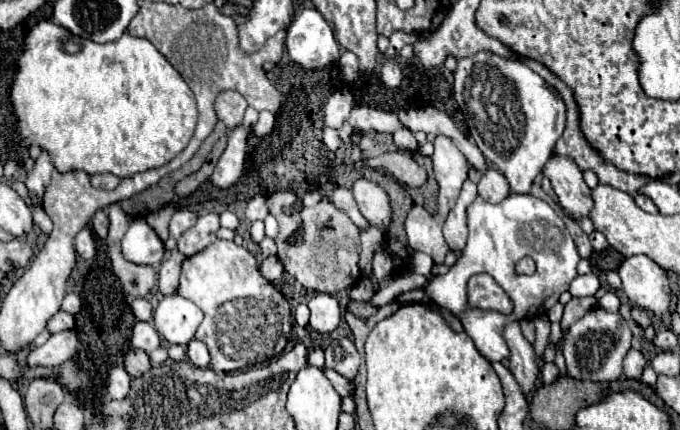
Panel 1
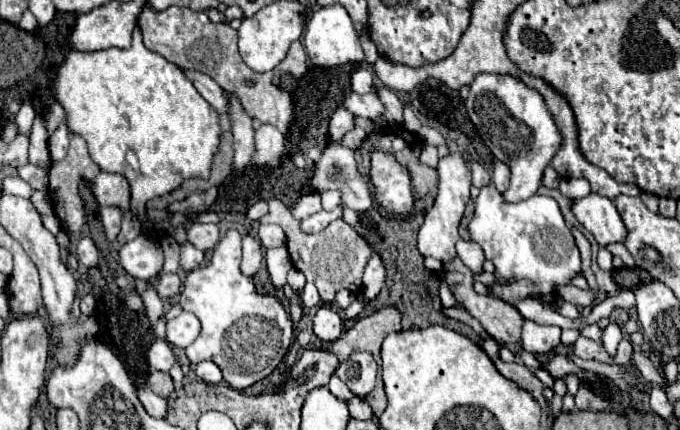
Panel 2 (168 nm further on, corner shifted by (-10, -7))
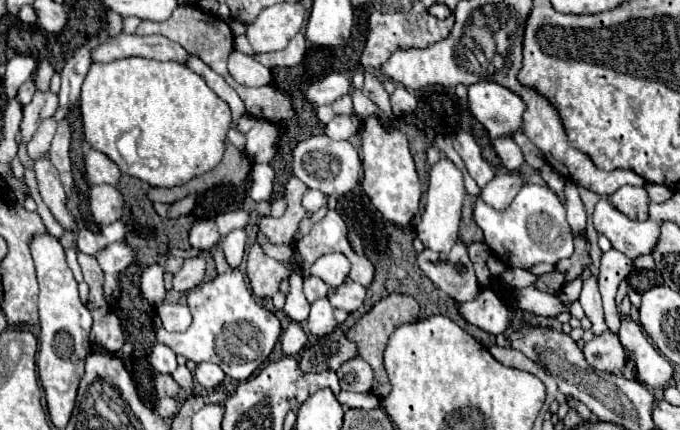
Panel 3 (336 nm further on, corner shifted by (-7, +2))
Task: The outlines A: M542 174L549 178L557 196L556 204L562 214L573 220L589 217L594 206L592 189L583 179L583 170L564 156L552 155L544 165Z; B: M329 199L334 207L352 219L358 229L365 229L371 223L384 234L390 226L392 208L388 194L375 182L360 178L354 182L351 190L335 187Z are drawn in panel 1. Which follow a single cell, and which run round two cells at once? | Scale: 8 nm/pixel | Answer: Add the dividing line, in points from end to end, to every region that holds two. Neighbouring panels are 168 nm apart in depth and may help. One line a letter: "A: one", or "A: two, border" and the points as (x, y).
A: one
B: two, border (351, 190), (357, 209), (369, 222)

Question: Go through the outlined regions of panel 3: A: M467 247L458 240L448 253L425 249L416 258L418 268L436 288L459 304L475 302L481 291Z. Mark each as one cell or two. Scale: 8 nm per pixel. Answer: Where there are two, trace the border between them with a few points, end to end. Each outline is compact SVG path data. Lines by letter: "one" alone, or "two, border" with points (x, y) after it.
A: one

